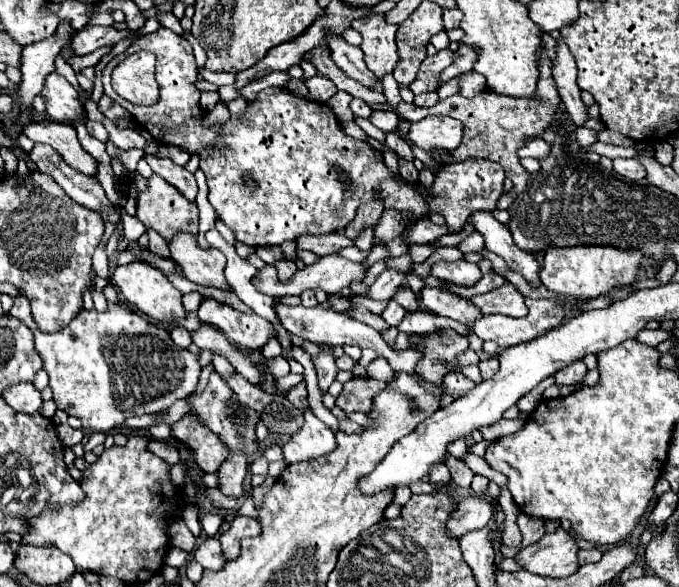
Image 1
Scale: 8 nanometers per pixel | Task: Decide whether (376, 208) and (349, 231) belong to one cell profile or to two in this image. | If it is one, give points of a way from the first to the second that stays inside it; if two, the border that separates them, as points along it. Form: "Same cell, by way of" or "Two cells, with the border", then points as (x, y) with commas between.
Same cell, by way of (363, 218)

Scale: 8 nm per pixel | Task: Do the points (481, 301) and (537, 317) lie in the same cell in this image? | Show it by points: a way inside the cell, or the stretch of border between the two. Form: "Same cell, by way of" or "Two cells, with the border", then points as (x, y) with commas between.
Two cells, with the border (483, 314), (500, 314), (503, 316), (515, 318), (527, 317), (529, 310), (525, 305), (525, 298)

